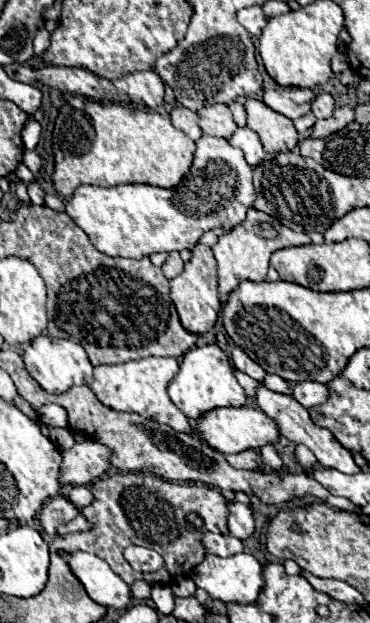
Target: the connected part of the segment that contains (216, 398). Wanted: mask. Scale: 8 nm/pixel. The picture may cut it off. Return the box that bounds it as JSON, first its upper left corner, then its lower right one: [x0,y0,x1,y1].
[169,346,245,420]

